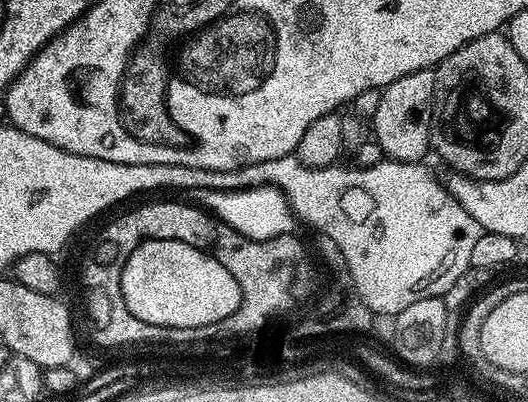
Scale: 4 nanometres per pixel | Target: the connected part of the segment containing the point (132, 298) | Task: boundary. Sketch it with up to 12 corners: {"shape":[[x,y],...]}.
{"shape":[[144,240],[121,274],[141,322],[201,327],[235,304],[232,280],[171,280],[195,244]]}

